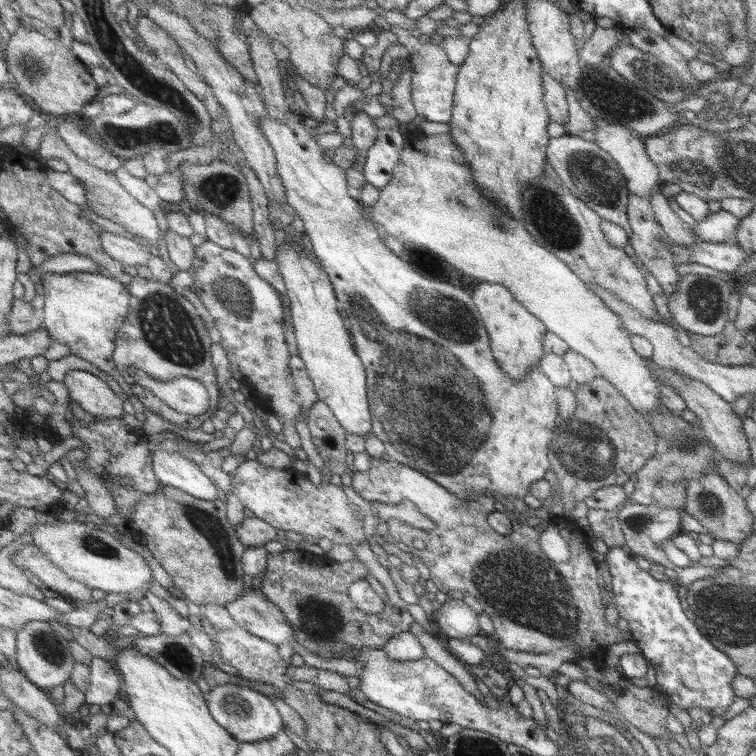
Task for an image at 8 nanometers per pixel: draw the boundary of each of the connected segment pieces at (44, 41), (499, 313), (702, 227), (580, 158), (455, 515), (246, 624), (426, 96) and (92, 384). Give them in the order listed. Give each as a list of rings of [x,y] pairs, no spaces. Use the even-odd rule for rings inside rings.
[[[22,26],[5,48],[15,85],[31,99],[39,111],[47,117],[62,114],[81,114],[82,110],[96,101],[100,89],[90,67],[84,64],[71,48],[60,40],[50,40],[42,32]]]
[[[478,284],[472,292],[482,324],[490,337],[490,351],[502,371],[512,379],[522,379],[544,355],[546,327],[531,312],[528,312],[506,287],[500,284]]]
[[[725,210],[710,212],[692,228],[696,238],[711,243],[724,243],[733,238],[740,219]]]
[[[564,135],[549,140],[547,161],[558,174],[560,182],[572,191],[572,194],[582,199],[588,207],[600,215],[601,219],[617,224],[630,233],[626,179],[608,152],[601,150],[594,142],[587,142],[579,136]]]
[[[371,456],[371,468],[367,472],[354,471],[352,473],[353,477],[353,488],[358,492],[362,498],[368,501],[377,501],[386,505],[397,505],[401,504],[404,500],[412,500],[418,510],[424,514],[429,520],[432,520],[432,523],[435,525],[433,530],[428,532],[424,530],[419,530],[408,525],[406,522],[403,522],[399,519],[390,519],[387,521],[389,526],[390,536],[394,539],[395,543],[405,543],[410,548],[415,548],[415,553],[422,559],[422,563],[430,570],[430,580],[434,582],[440,592],[450,592],[450,590],[458,590],[464,595],[474,596],[478,602],[484,607],[484,611],[492,619],[494,623],[494,636],[493,642],[499,643],[504,648],[508,649],[510,652],[514,650],[518,652],[531,652],[534,654],[544,654],[552,650],[556,650],[562,647],[572,648],[572,659],[576,656],[580,658],[586,658],[586,660],[591,660],[602,669],[604,664],[604,658],[606,657],[606,650],[611,644],[616,644],[619,642],[624,642],[625,640],[632,640],[632,635],[629,632],[621,633],[618,628],[608,629],[608,626],[605,625],[603,620],[603,615],[605,612],[606,606],[606,590],[604,586],[600,583],[600,572],[598,571],[598,566],[590,554],[592,548],[590,547],[590,541],[586,537],[586,532],[578,526],[576,522],[572,522],[572,518],[566,516],[563,517],[551,517],[547,522],[548,526],[553,525],[558,531],[559,534],[567,541],[569,545],[569,550],[571,551],[570,557],[564,563],[552,563],[552,560],[549,560],[540,549],[540,544],[537,544],[539,539],[540,532],[536,530],[534,526],[528,526],[526,524],[519,523],[514,517],[511,517],[512,521],[512,532],[509,536],[502,536],[502,534],[497,534],[488,524],[487,515],[488,512],[488,497],[489,496],[479,496],[475,500],[461,500],[459,497],[453,496],[444,486],[438,484],[434,480],[431,480],[427,474],[417,472],[414,468],[401,462],[394,460],[385,460],[384,458],[376,458],[376,456]]]
[[[248,588],[244,596],[226,606],[232,617],[252,635],[278,646],[298,642],[295,629],[263,588]]]
[[[395,26],[392,30],[398,36],[399,42],[411,53],[409,59],[415,72],[412,96],[414,96],[418,114],[428,122],[451,122],[459,66],[451,64],[446,50],[441,45],[430,41],[420,42],[419,38],[410,34],[411,30],[402,26]]]
[[[69,371],[64,380],[70,397],[94,417],[122,418],[124,400],[112,390],[112,386],[88,371]]]

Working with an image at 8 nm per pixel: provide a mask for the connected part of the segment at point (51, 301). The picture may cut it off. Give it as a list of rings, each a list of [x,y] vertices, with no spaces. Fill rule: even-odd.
[[[88,272],[47,274],[42,281],[45,289],[45,307],[42,312],[43,328],[52,334],[52,338],[55,338],[56,342],[69,346],[74,355],[88,360],[102,372],[113,377],[116,374],[116,364],[112,358],[114,358],[117,339],[132,308],[133,296],[129,286],[114,277],[108,277],[105,273]]]

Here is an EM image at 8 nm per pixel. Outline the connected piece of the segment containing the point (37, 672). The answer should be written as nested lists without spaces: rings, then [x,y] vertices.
[[[33,621],[18,632],[19,643],[16,657],[20,669],[32,682],[43,689],[51,690],[66,684],[71,679],[77,660],[68,638],[64,638],[52,624],[45,621]]]

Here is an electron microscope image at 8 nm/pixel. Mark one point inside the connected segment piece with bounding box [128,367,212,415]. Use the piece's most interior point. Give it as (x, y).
(187, 395)

